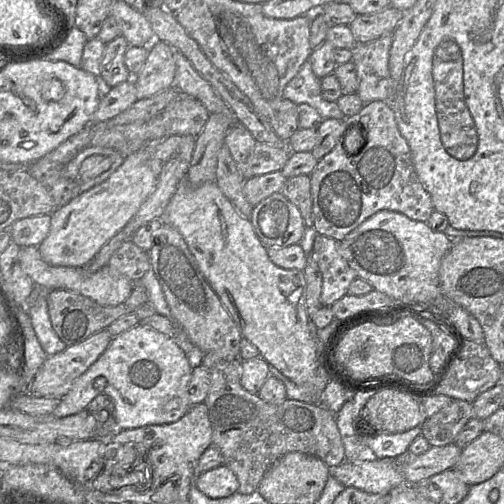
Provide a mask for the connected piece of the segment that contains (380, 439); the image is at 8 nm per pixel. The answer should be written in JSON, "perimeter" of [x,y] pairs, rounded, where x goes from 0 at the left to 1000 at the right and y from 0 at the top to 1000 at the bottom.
{"perimeter":[[[837,841],[800,859],[756,859],[728,863],[728,849],[720,877],[746,901],[750,911],[784,909],[800,899],[812,899],[815,879],[835,863]]]}

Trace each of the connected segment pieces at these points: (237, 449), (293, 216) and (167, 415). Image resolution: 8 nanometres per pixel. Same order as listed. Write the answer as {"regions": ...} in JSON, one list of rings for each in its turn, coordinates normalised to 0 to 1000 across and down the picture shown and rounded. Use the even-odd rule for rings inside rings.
{"regions":[[[[419,694],[407,700],[401,724],[417,744],[417,770],[405,800],[413,812],[421,847],[421,881],[438,895],[444,921],[466,938],[474,958],[474,978],[498,980],[510,974],[538,923],[573,897],[599,897],[625,905],[653,929],[667,927],[687,913],[665,821],[639,802],[617,802],[571,790],[558,802],[528,798],[512,782],[498,780],[480,766],[480,714],[450,708],[444,698]]],[[[554,381],[504,409],[496,438],[530,492],[593,484],[607,456],[593,415]]],[[[274,643],[222,671],[198,708],[147,754],[139,774],[121,788],[103,821],[109,827],[131,827],[157,819],[171,813],[175,802],[192,784],[204,780],[218,786],[226,798],[224,827],[236,853],[343,839],[365,825],[381,808],[373,780],[381,732],[365,696],[337,667],[300,647]],[[194,746],[206,746],[212,752],[212,764],[204,772],[187,768],[187,752]]]]}

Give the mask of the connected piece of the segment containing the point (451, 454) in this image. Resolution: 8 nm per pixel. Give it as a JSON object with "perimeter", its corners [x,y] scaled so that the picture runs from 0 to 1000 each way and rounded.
{"perimeter":[[[901,879],[881,885],[853,885],[845,897],[833,903],[812,899],[812,909],[800,925],[804,958],[819,962],[863,940],[901,929],[915,899],[917,889]]]}

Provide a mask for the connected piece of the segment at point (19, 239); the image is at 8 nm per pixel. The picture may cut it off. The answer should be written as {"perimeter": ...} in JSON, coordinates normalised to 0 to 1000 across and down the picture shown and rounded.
{"perimeter":[[[101,425],[62,429],[26,440],[18,452],[22,476],[40,490],[73,488],[93,470]]]}

